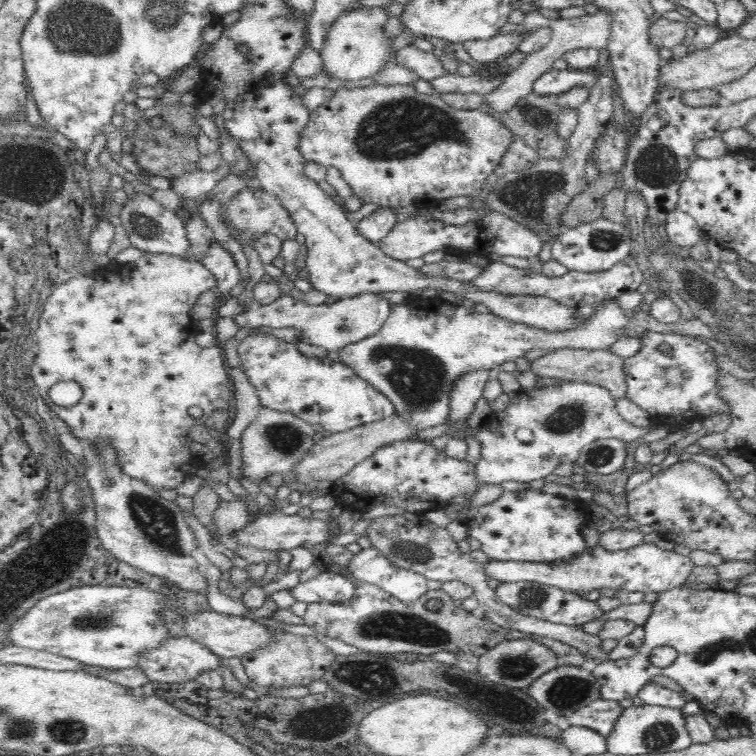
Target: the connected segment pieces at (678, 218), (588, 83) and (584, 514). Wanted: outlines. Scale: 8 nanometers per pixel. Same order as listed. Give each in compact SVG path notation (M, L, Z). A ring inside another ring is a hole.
M679 208L666 214L665 230L674 245L688 250L701 240L701 234L704 232L695 218Z
M550 68L546 74L542 74L534 84L532 84L532 92L541 94L542 96L550 96L550 94L560 95L562 92L568 92L581 86L581 88L592 88L594 82L598 80L596 72L593 70L556 70Z
M526 489L504 491L494 502L473 506L464 523L492 561L566 562L586 552L582 529L591 521L587 505L573 498Z

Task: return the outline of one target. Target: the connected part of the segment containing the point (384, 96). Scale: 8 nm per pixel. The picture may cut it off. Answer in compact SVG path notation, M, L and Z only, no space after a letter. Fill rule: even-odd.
M393 84L393 85L369 85L365 87L356 87L348 89L340 86L335 90L333 96L320 108L311 112L309 124L302 132L299 143L300 153L307 161L319 162L323 166L336 168L342 176L342 179L352 187L354 193L362 200L362 204L374 202L380 206L394 207L414 205L416 200L424 202L440 202L449 198L458 196L476 197L478 192L483 190L485 181L490 174L499 166L503 157L506 155L510 144L515 140L515 134L512 133L501 121L493 118L490 114L485 114L478 110L458 110L444 103L442 97L438 94L428 95L417 92L411 84Z

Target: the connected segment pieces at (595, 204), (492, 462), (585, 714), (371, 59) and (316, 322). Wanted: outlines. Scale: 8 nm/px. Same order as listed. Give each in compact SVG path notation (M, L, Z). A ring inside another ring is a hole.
M598 175L586 192L578 194L562 212L560 221L567 228L602 218L606 194L619 185L619 175Z
M562 381L557 386L546 386L518 395L511 400L511 403L500 411L493 411L482 421L476 432L477 441L481 446L481 457L476 464L476 480L482 484L502 484L502 482L532 482L540 480L553 474L554 469L559 464L576 463L582 448L594 440L602 438L619 438L624 442L632 442L645 436L647 432L662 424L651 422L646 428L634 426L626 422L616 406L616 399L610 395L608 389L588 382ZM516 430L531 430L533 434L532 442L521 442L515 438Z
M600 698L594 700L588 706L578 708L576 712L572 712L567 718L571 727L588 728L598 732L601 736L608 737L622 711L619 702Z
M385 6L362 7L340 14L334 25L328 28L326 44L319 57L320 71L325 71L342 81L358 80L378 74L388 62L395 64L396 62L392 62L392 58L390 58L393 40L386 37L384 33L384 26L386 26L388 18Z
M362 292L352 297L342 297L336 302L308 305L302 299L294 299L289 295L281 295L270 304L260 305L250 300L249 309L232 316L239 328L257 329L260 326L272 328L298 328L302 331L300 340L308 344L323 346L330 352L339 352L346 345L354 344L366 337L374 336L389 317L392 303L382 297L382 292Z

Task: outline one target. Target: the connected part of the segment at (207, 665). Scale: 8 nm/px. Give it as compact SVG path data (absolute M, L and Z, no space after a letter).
M170 637L162 646L154 651L141 653L138 668L142 669L153 682L163 682L172 684L182 684L188 680L194 680L198 674L206 672L206 670L219 671L224 663L224 659L218 655L214 655L206 646L197 643L190 637Z

